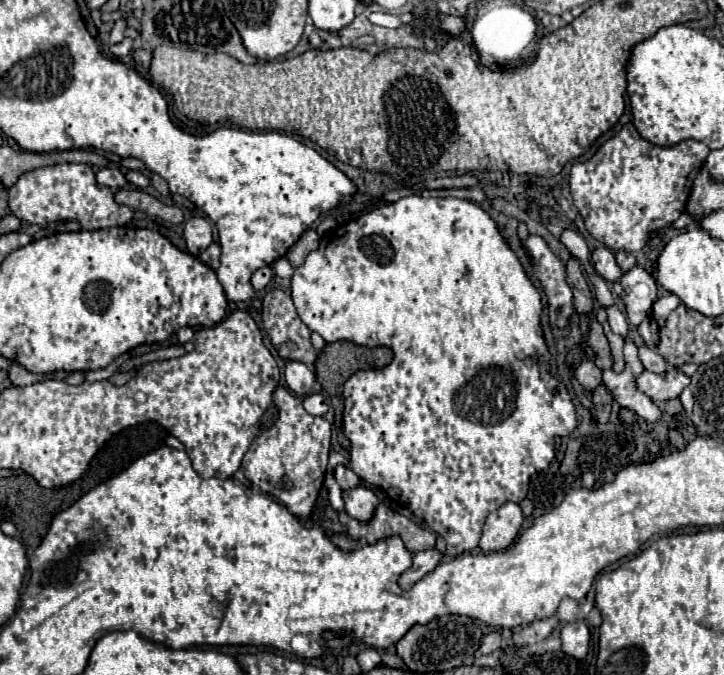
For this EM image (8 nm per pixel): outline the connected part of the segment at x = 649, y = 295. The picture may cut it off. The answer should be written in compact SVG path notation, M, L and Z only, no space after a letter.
M636 264L632 270L622 274L620 284L620 298L626 304L626 318L632 326L640 326L640 322L650 316L652 302L656 300L656 282L640 264Z

